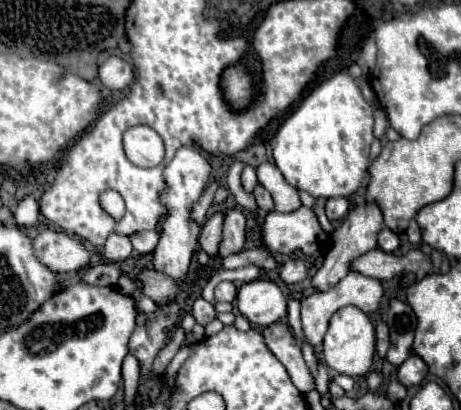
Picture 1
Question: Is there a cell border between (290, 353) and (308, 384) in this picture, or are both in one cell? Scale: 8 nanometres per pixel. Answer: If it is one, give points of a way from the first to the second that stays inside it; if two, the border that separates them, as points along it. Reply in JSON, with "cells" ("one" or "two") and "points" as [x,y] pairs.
{"cells":"one","points":[[301,366]]}

